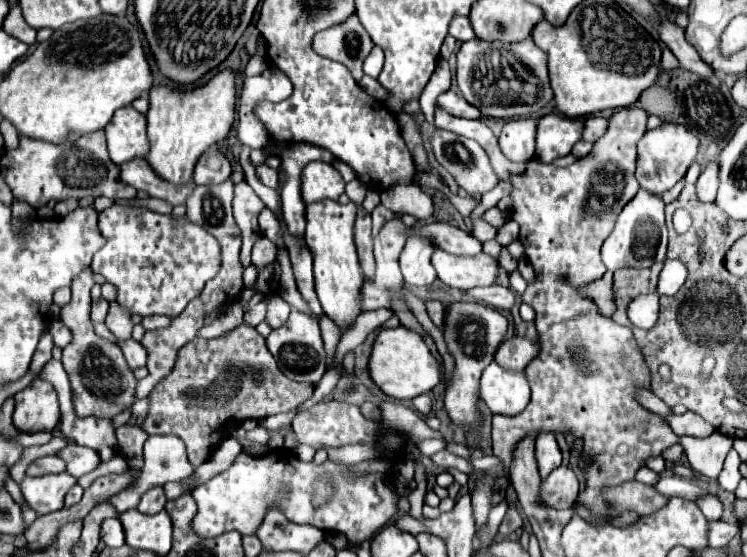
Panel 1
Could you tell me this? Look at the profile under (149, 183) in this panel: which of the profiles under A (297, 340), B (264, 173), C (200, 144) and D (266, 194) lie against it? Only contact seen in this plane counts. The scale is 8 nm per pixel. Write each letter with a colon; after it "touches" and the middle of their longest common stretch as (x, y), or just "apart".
A: apart
B: apart
C: touches (154, 172)
D: apart

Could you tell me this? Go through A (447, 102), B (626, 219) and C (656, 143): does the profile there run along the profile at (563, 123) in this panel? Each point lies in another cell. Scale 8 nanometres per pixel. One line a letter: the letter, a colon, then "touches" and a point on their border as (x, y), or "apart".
A: apart
B: apart
C: apart

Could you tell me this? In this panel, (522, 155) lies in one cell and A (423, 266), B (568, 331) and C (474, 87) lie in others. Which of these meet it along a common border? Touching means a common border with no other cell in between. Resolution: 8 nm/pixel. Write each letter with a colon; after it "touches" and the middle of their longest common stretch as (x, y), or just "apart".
A: apart
B: touches (507, 157)
C: touches (520, 117)

